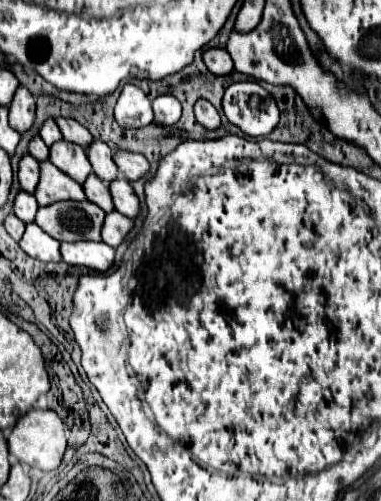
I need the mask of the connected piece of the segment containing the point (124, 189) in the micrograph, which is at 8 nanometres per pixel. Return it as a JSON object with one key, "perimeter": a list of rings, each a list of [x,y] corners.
{"perimeter":[[[114,180],[110,184],[110,192],[112,192],[114,206],[118,212],[122,212],[124,216],[130,216],[130,218],[136,218],[140,214],[140,210],[142,210],[140,200],[136,198],[128,180]]]}

